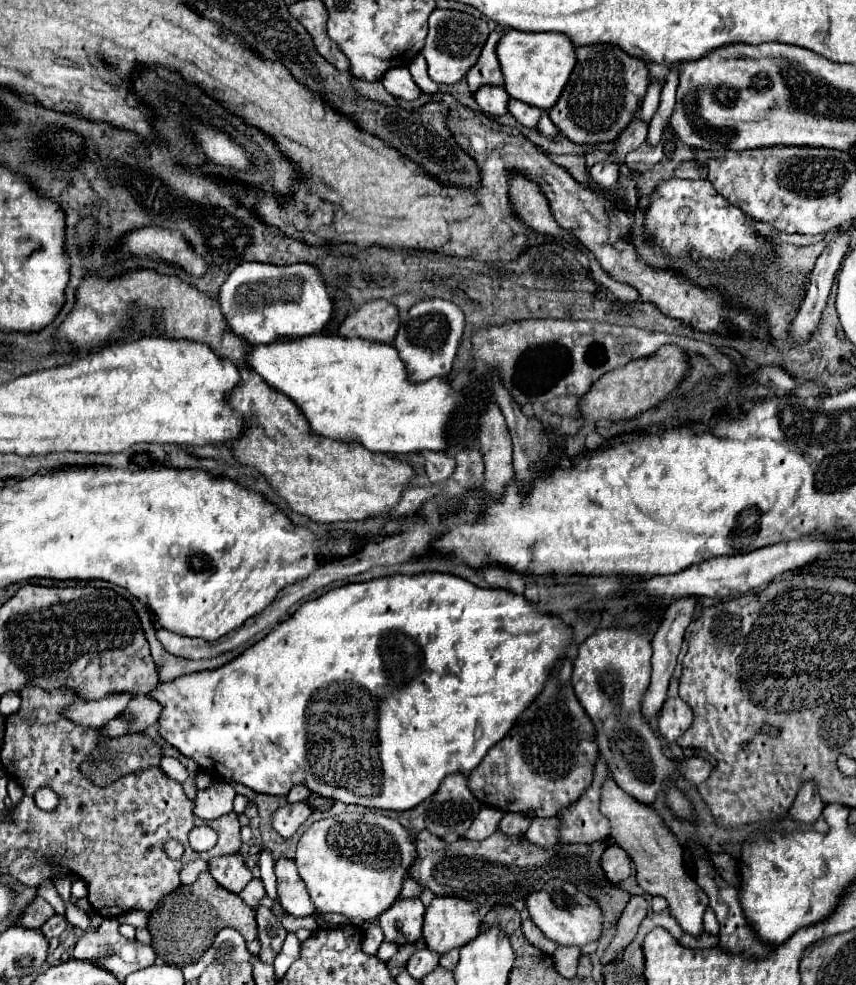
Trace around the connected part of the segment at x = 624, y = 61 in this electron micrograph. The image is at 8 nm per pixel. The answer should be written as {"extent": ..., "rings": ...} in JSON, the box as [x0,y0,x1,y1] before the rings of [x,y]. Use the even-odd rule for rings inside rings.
{"extent":[549,44,649,144],"rings":[[[591,44],[577,48],[577,66],[565,94],[549,110],[553,124],[577,144],[597,144],[615,140],[635,118],[649,86],[649,70],[641,58],[623,52],[613,44]]]}

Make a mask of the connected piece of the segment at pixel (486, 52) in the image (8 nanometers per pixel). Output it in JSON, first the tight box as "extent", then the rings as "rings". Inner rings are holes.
{"extent":[467,30,503,92],"rings":[[[493,30],[493,32],[489,34],[489,38],[487,38],[483,50],[481,50],[481,56],[479,56],[477,64],[469,70],[467,82],[469,82],[471,92],[477,90],[477,86],[483,86],[485,82],[495,84],[495,86],[503,84],[501,64],[499,64],[499,60],[497,60],[497,52],[495,52],[495,48],[497,48],[497,44],[499,44],[499,40],[501,40],[501,34],[503,34],[503,30]]]}

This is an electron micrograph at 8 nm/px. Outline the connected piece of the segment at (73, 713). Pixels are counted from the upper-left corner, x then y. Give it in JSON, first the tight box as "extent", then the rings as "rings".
{"extent":[63,694,129,728],"rings":[[[113,694],[113,698],[101,698],[97,702],[75,700],[63,710],[63,716],[75,724],[97,728],[113,720],[121,710],[125,710],[127,704],[129,698],[121,698],[121,694]]]}

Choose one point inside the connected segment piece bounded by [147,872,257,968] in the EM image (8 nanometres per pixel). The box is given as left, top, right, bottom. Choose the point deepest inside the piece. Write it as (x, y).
(183, 925)

